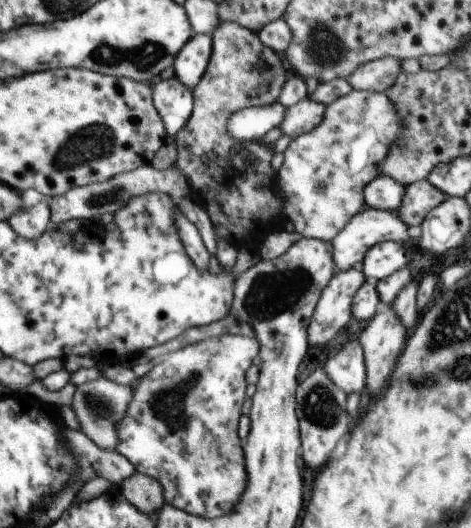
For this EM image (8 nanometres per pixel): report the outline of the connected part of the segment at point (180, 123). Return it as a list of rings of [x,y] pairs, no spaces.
[[[173,77],[156,82],[152,86],[152,97],[164,120],[165,128],[168,128],[169,136],[179,134],[192,116],[195,94]]]

